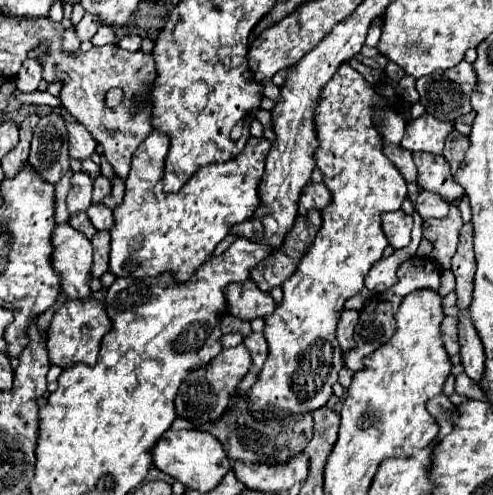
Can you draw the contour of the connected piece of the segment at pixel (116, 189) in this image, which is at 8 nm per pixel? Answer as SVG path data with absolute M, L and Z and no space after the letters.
M115 175L113 185L111 185L111 195L109 195L109 199L103 199L103 203L105 203L109 209L113 209L115 205L119 205L119 203L123 201L123 191L125 191L125 185L123 185L121 177Z

